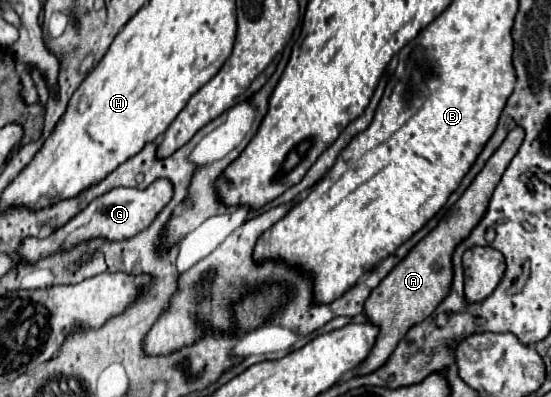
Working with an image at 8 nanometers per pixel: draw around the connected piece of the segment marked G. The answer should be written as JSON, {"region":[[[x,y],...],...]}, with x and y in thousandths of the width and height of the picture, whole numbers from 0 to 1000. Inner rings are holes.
{"region":[[[294,448],[276,458],[265,479],[207,474],[196,489],[174,499],[156,529],[138,539],[120,569],[113,569],[109,579],[102,579],[87,599],[47,599],[33,635],[36,635],[40,655],[58,665],[76,645],[91,645],[105,630],[127,630],[142,610],[152,610],[152,605],[163,605],[163,599],[178,599],[178,594],[196,599],[196,605],[240,599],[250,584],[258,584],[261,574],[272,569],[272,559],[287,544],[287,534],[305,514],[309,499],[312,499],[312,463],[305,453],[294,453]]]}

